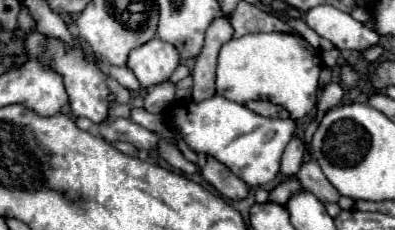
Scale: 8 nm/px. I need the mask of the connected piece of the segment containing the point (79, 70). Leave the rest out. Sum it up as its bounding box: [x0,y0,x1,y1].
[39,39,107,123]

